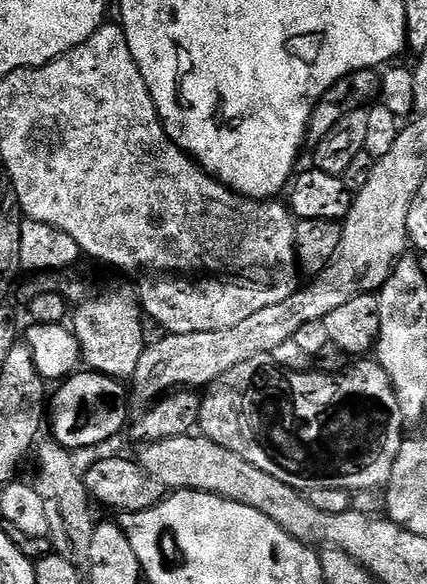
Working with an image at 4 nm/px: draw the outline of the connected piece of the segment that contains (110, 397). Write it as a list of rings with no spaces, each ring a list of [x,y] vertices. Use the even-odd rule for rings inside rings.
[[[95,372],[73,373],[63,379],[56,390],[56,395],[50,398],[51,437],[60,446],[65,446],[70,452],[84,450],[87,446],[100,446],[108,442],[120,429],[127,427],[128,406],[130,394],[123,381],[108,378],[105,374]]]

